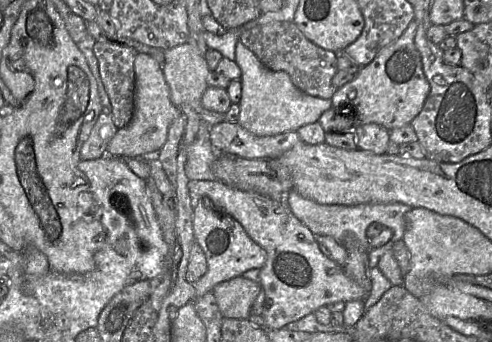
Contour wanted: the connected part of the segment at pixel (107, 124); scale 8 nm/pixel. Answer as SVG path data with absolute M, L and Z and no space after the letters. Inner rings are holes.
M96 81L102 105L102 111L88 139L82 145L80 157L82 160L99 159L106 155L107 147L119 128L114 124L109 96L102 81Z

